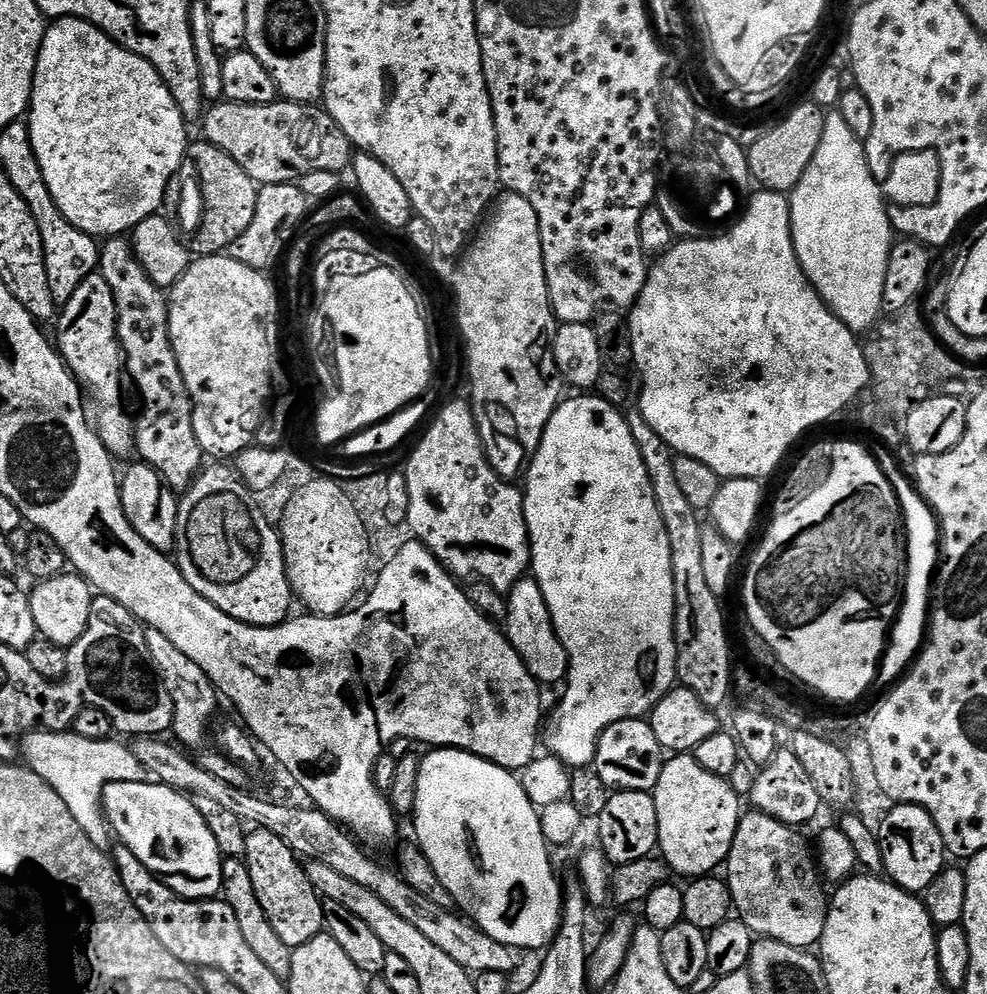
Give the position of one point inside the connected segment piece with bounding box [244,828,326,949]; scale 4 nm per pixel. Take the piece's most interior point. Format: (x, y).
(292, 905)

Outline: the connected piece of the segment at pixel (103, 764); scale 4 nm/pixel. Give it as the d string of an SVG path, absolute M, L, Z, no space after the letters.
M33 730L23 737L23 763L37 772L46 783L54 786L58 798L70 806L70 814L82 830L86 830L86 838L98 846L98 850L111 853L114 848L114 836L110 831L107 816L104 815L104 791L108 784L114 782L153 783L154 777L138 758L134 758L131 747L127 743L119 744L115 738L91 740L77 736L75 731L63 732Z

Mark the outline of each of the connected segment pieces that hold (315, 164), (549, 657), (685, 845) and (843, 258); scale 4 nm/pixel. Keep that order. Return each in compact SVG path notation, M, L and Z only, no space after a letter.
M285 99L262 106L216 102L205 111L202 117L203 124L203 139L226 150L226 154L230 154L230 158L234 158L234 162L238 162L238 166L242 166L246 174L250 174L250 178L260 186L289 183L293 179L292 168L296 174L314 170L343 173L351 165L354 155L354 145L350 138L346 138L346 134L340 129L338 122L334 122L332 115L316 104L294 104Z
M525 578L507 592L506 599L506 635L516 653L522 658L526 670L530 670L530 674L542 686L556 684L559 680L561 683L568 675L568 655L556 633L552 615L546 606L546 598L542 594L542 586L538 586L534 578Z
M676 754L671 758L665 759L664 769L658 778L656 787L652 792L652 797L654 798L654 806L658 810L658 838L660 839L658 852L664 863L668 865L669 869L671 869L675 875L677 872L680 876L688 876L687 878L695 878L715 873L717 871L716 867L718 867L719 864L721 867L728 859L728 855L732 849L732 843L734 842L734 834L738 830L740 817L742 815L742 807L740 808L740 804L742 804L741 797L737 796L736 792L731 788L729 781L725 779L725 777L710 774L710 770L702 770L702 766L698 766L695 755Z
M839 110L829 111L824 118L818 154L814 154L810 170L802 174L802 182L798 182L798 186L790 194L792 241L800 268L808 275L808 281L815 286L816 293L823 298L828 309L851 332L857 334L863 334L868 327L871 329L881 319L880 312L884 308L886 266L894 243L894 229L888 217L889 205L884 204L884 192L880 188L883 188L881 181L870 174L864 141L851 132L850 126L846 126Z

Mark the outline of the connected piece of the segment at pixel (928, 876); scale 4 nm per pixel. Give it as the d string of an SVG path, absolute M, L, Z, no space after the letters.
M896 804L878 833L887 879L913 894L923 894L946 867L944 839L932 815L917 804Z

